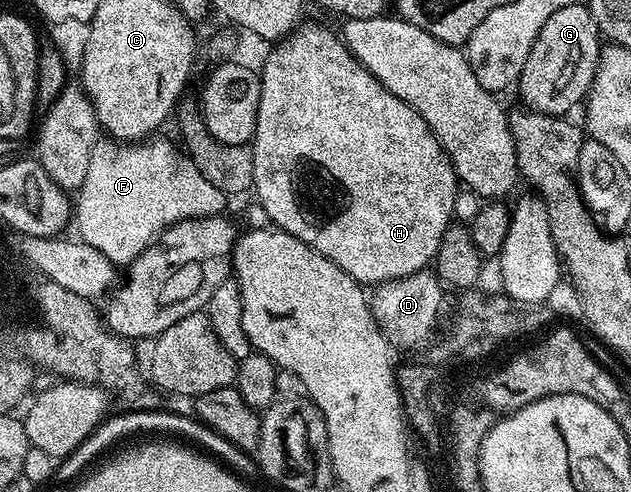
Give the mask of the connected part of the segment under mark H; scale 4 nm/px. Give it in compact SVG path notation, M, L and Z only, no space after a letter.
M304 22L272 47L275 48L268 53L267 60L259 71L261 101L257 109L255 138L250 144L253 153L254 198L265 207L278 230L305 241L317 253L329 257L333 265L352 275L361 285L388 283L390 279L400 279L424 270L439 251L441 237L445 237L445 229L452 226L457 180L453 165L447 159L443 146L437 141L429 125L425 125L421 113L417 113L417 109L401 101L401 97L389 93L389 89L385 89L385 85L381 85L381 81L377 81L377 77L369 73L369 69L365 69L355 60L342 38L319 23Z

